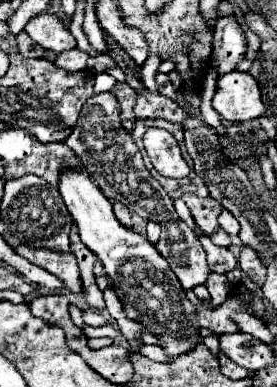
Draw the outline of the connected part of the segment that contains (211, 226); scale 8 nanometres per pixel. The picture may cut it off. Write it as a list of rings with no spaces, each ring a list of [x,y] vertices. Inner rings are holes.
[[[190,193],[184,194],[182,199],[189,206],[194,222],[200,228],[202,234],[210,236],[210,240],[216,246],[222,246],[222,248],[230,248],[232,246],[230,236],[218,226],[216,218],[218,218],[222,206],[216,204],[216,200],[212,200],[210,196],[208,198],[200,198],[200,196]]]

